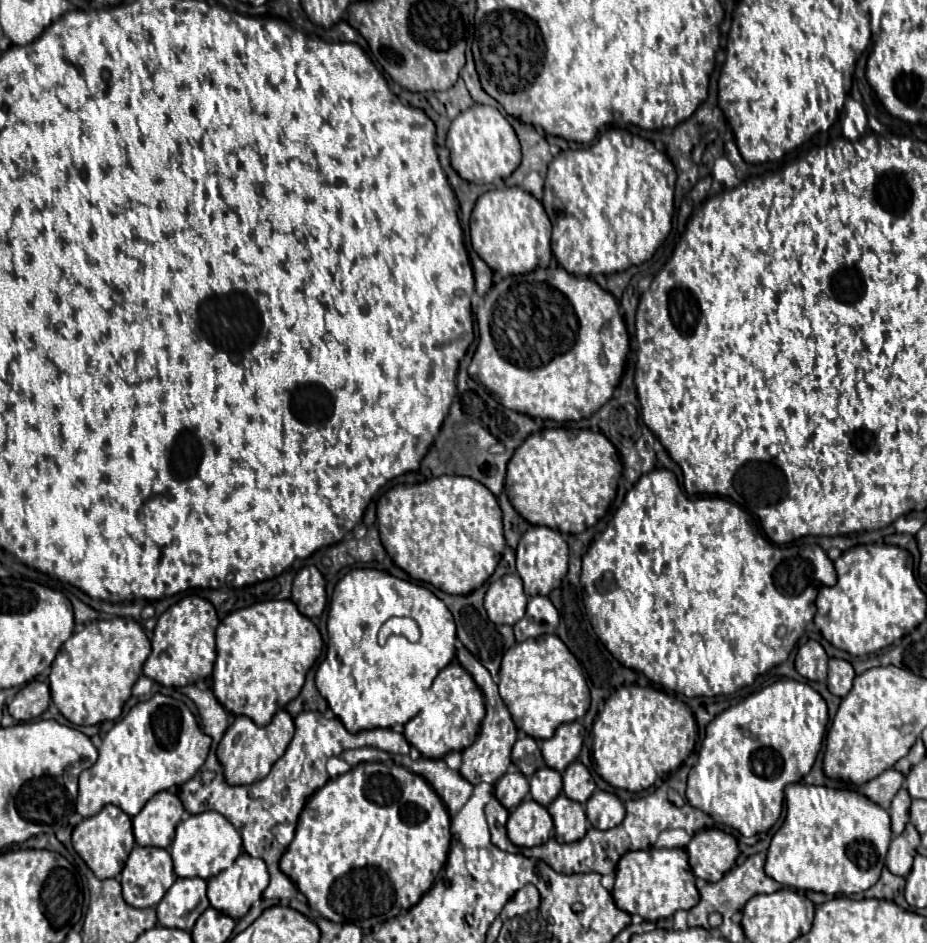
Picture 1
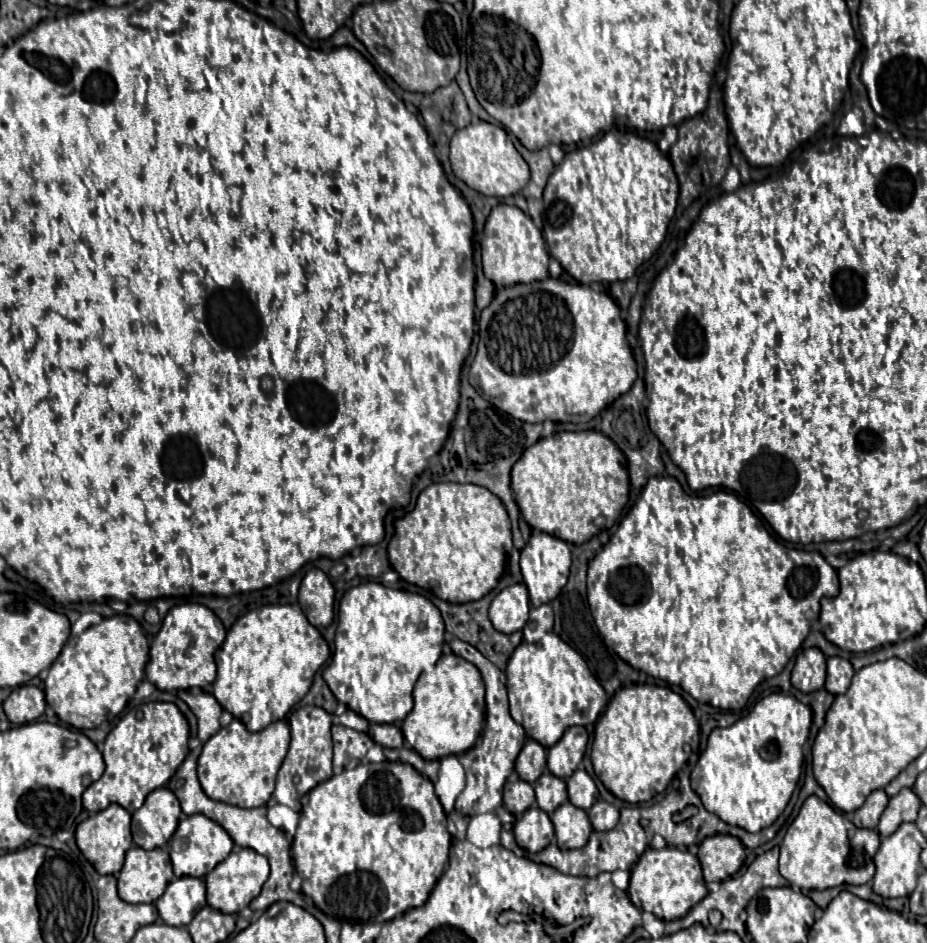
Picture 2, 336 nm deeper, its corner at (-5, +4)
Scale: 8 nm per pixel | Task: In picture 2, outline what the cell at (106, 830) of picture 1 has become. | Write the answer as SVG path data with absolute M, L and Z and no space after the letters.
M110 804L106 810L86 818L76 828L76 844L80 852L86 856L86 860L96 868L98 874L114 874L124 866L124 854L128 848L132 848L132 836L130 836L130 814L118 806Z

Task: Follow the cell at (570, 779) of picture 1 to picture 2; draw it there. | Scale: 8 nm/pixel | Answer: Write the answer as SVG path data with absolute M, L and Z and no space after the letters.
M578 768L568 780L568 798L574 806L582 808L582 810L588 810L596 800L598 800L598 790L596 790L596 784L594 780L586 774L586 770Z

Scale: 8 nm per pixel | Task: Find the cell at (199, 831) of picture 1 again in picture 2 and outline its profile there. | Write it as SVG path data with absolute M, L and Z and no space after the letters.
M194 814L194 816L184 818L178 824L176 832L168 840L168 854L170 854L176 876L204 878L216 864L220 864L232 852L232 846L234 842L222 826L218 826L216 822L212 822L210 818L202 814Z

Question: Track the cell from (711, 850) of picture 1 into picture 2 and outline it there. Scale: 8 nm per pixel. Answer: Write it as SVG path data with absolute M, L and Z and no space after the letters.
M716 834L700 844L698 860L706 882L720 882L736 874L746 860L744 844L730 834Z

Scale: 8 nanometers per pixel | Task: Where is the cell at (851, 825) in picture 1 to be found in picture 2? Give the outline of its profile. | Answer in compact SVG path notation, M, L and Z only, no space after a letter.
M810 796L790 824L780 846L780 874L800 890L826 890L840 884L868 884L874 876L874 854L880 838L874 830L854 828L824 800Z

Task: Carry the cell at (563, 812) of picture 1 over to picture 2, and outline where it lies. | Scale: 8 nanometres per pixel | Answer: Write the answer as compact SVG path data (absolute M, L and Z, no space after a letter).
M564 802L552 814L552 822L556 828L556 838L560 848L582 848L592 834L592 824L584 810Z

